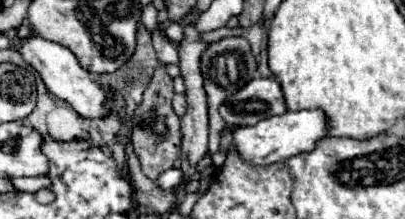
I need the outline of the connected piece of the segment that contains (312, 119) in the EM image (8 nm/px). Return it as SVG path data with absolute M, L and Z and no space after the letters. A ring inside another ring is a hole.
M321 109L313 111L287 111L279 117L261 119L253 127L237 127L233 131L233 149L241 153L247 163L271 165L285 161L297 153L309 153L317 147L317 141L329 137L329 119Z

